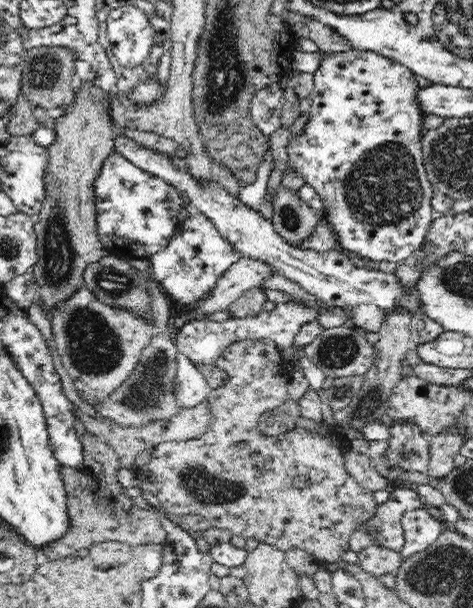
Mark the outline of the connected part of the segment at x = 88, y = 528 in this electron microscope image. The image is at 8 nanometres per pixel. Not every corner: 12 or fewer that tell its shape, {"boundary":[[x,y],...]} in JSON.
{"boundary":[[61,469],[71,529],[44,551],[58,560],[115,540],[162,544],[140,495],[99,487],[99,473]]}

